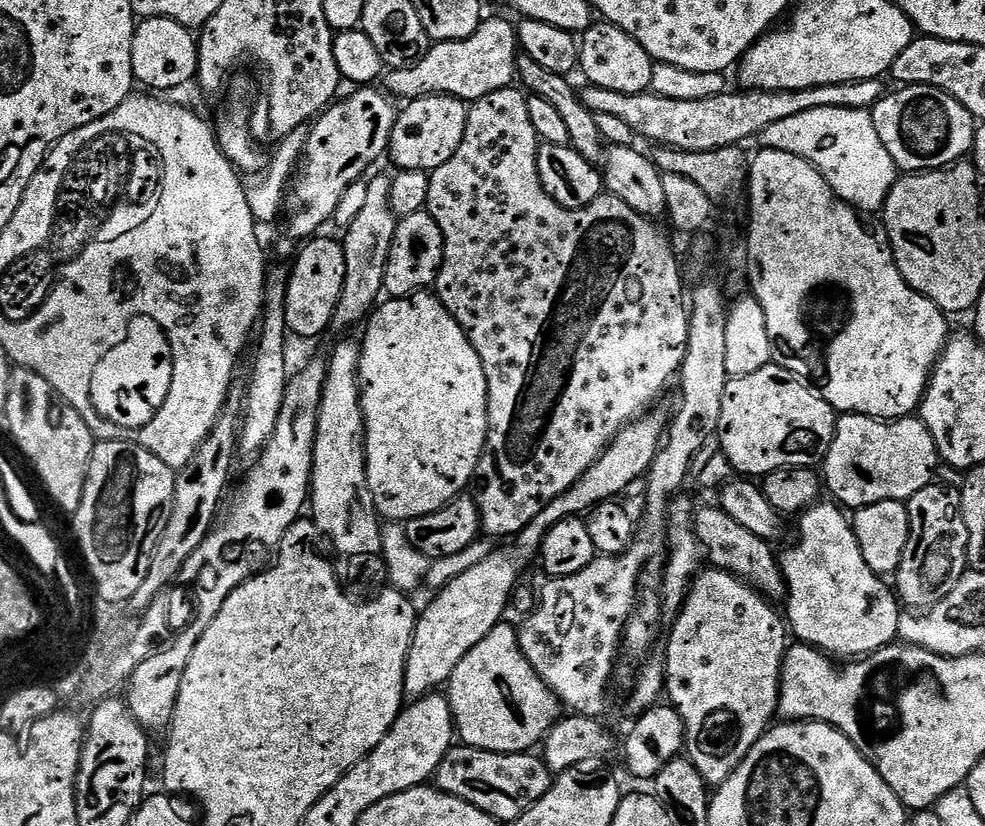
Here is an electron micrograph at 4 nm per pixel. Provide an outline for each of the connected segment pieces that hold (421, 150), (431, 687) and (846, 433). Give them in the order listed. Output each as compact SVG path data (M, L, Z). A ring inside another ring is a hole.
M422 96L411 101L408 109L401 111L396 117L396 125L392 131L390 160L397 164L397 169L409 172L432 173L438 166L450 162L466 134L468 126L469 105L457 100L455 96Z
M649 410L643 416L627 424L612 439L611 444L599 456L596 463L591 464L586 469L580 481L573 488L566 490L558 498L554 498L549 502L542 510L542 514L538 514L515 536L514 542L505 543L508 544L505 548L500 548L500 546L493 547L492 553L486 558L482 558L482 562L478 562L478 566L470 566L470 570L465 570L462 574L458 574L445 588L439 589L433 595L436 597L425 608L422 608L422 611L416 617L416 632L412 635L408 666L404 675L404 691L409 697L419 698L443 689L447 685L448 679L454 674L458 662L462 662L462 658L466 658L466 654L470 654L470 650L474 650L474 646L478 646L478 642L482 642L482 638L486 638L486 634L490 634L490 630L494 630L494 626L505 619L504 607L507 606L508 599L511 598L512 591L515 590L516 583L520 580L520 575L527 570L528 563L531 560L535 561L539 557L540 543L542 543L545 534L550 530L550 526L554 526L560 520L567 518L567 516L580 516L587 513L604 500L619 497L619 492L626 491L639 476L641 479L647 473L648 469L652 467L657 452L662 447L662 441L666 436L666 425L670 420L669 413L656 411Z
M844 414L837 419L834 442L830 446L827 456L822 461L822 480L833 492L835 499L845 509L855 510L865 508L874 502L887 500L908 501L918 490L933 483L938 465L936 443L924 421L919 418L897 418L886 420L875 416L861 416L859 414Z

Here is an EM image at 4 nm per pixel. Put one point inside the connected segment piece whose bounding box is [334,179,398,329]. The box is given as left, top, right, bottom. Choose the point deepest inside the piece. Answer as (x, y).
(368, 241)

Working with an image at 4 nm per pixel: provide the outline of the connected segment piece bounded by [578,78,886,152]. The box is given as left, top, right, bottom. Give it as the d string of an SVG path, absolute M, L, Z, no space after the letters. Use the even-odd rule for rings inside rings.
M866 78L854 82L842 82L830 86L814 86L804 90L778 90L777 92L761 92L759 90L739 90L740 92L724 92L713 94L710 98L701 100L675 100L658 96L651 91L642 92L639 96L634 94L618 94L614 90L602 90L598 86L588 84L579 89L578 95L596 116L610 114L614 118L622 118L633 133L645 136L653 140L653 145L681 148L683 152L709 152L715 148L731 148L743 145L743 140L751 136L767 133L768 127L774 122L782 122L782 118L794 118L794 114L806 114L806 110L818 110L819 108L862 108L870 110L886 94L885 81L880 78Z

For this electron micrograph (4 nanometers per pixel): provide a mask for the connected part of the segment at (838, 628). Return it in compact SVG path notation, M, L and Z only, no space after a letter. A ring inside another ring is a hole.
M824 503L813 504L799 517L800 537L796 545L782 556L784 583L788 585L786 620L797 641L811 644L813 648L838 658L863 658L893 643L900 636L902 604L893 585L889 581L887 584L884 581L887 579L868 565L849 513L839 503Z

